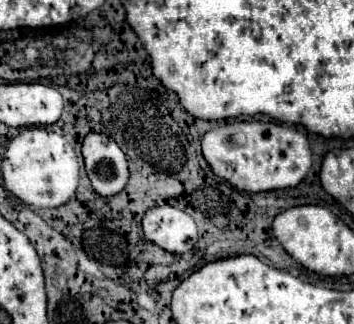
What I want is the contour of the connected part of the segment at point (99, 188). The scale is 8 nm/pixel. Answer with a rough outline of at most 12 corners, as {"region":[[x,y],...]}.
{"region":[[89,133],[81,153],[101,197],[127,185],[125,153],[109,135]]}

